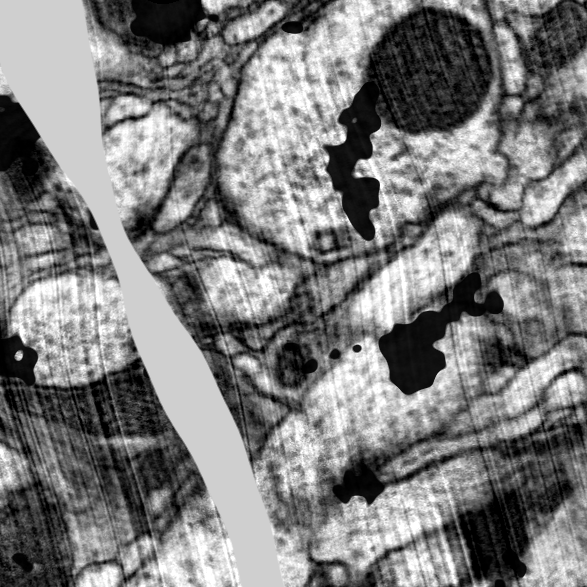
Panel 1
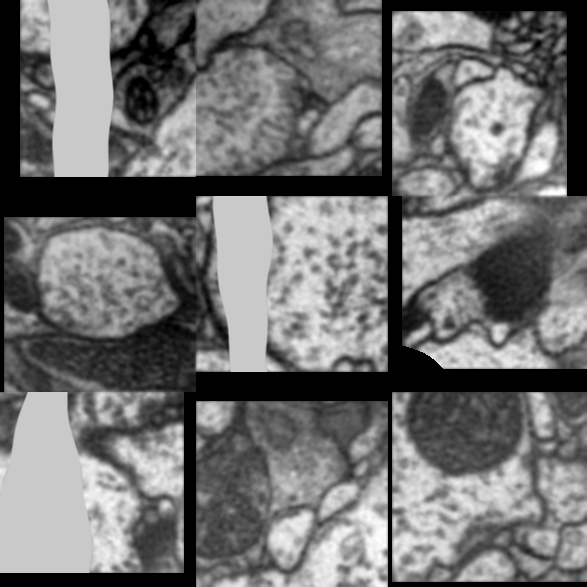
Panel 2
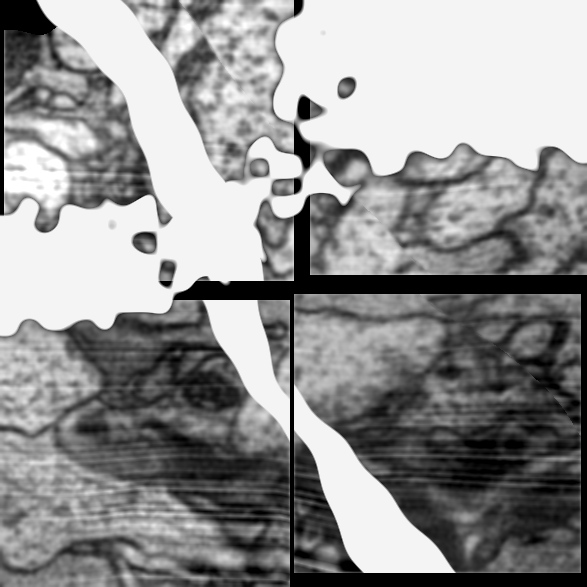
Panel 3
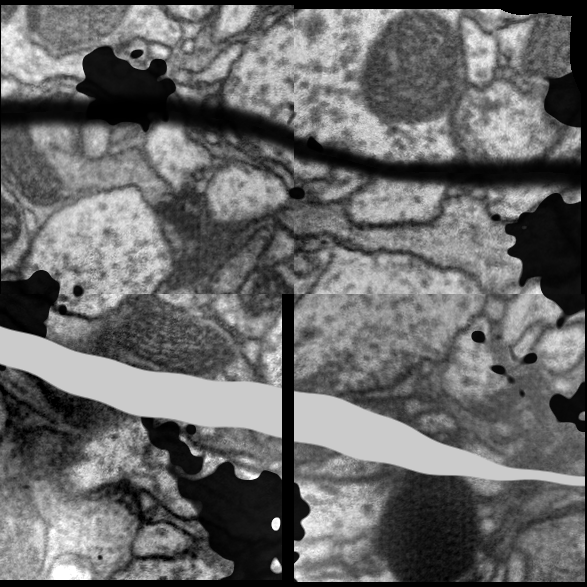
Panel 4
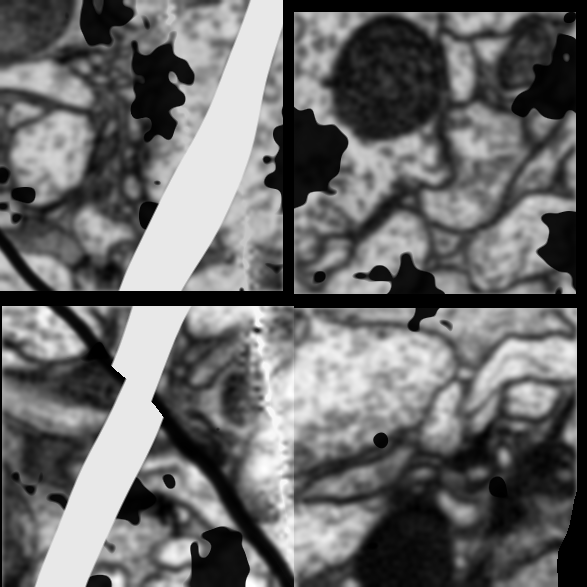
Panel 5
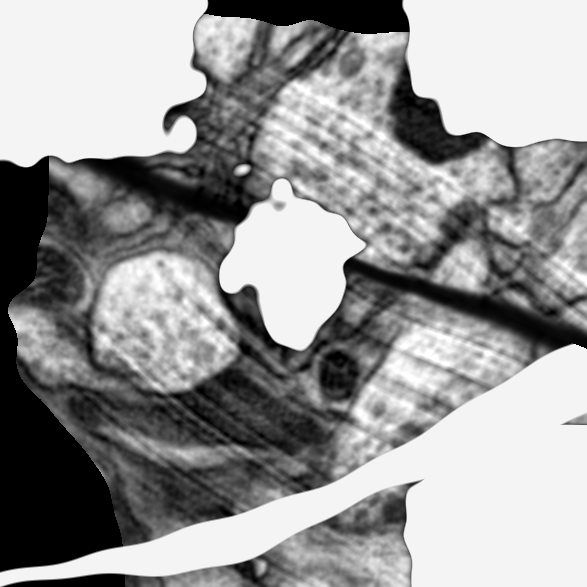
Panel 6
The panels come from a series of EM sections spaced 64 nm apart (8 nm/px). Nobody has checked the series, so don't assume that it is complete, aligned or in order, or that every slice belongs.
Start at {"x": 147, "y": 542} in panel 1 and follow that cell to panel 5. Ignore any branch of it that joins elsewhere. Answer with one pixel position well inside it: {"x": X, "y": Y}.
{"x": 179, "y": 552}

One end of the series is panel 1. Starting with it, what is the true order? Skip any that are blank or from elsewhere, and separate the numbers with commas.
1, 2, 6, 5, 4, 3

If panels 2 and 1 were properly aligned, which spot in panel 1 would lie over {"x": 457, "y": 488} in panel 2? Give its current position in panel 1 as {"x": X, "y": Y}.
{"x": 421, "y": 147}

